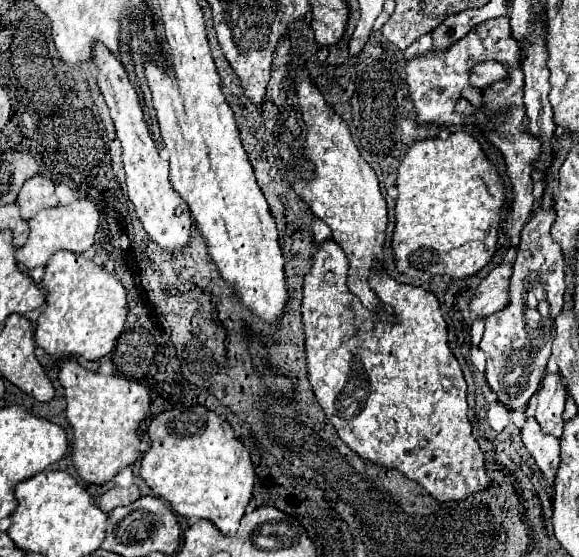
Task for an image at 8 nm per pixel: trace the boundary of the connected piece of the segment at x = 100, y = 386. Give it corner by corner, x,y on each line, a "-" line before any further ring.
69,360
61,366
59,382
65,388
67,420
73,426
73,464
89,484
113,480
125,466
131,466
149,450
149,440
139,434
141,422
151,412
151,388
121,374
103,376

